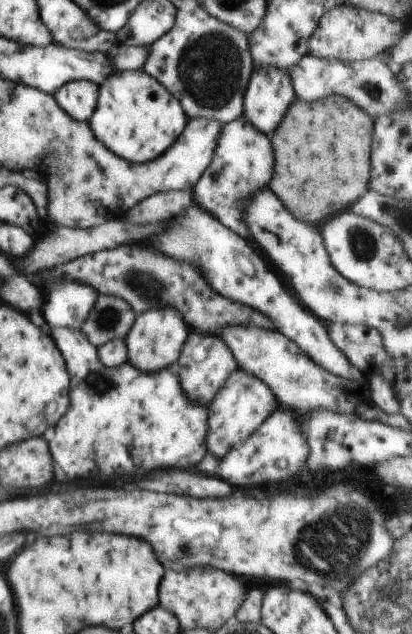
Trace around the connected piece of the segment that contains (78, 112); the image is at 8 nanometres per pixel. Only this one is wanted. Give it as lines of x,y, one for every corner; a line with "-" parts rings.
88,80
70,81
53,95
58,106
74,120
88,121
96,110
99,85

